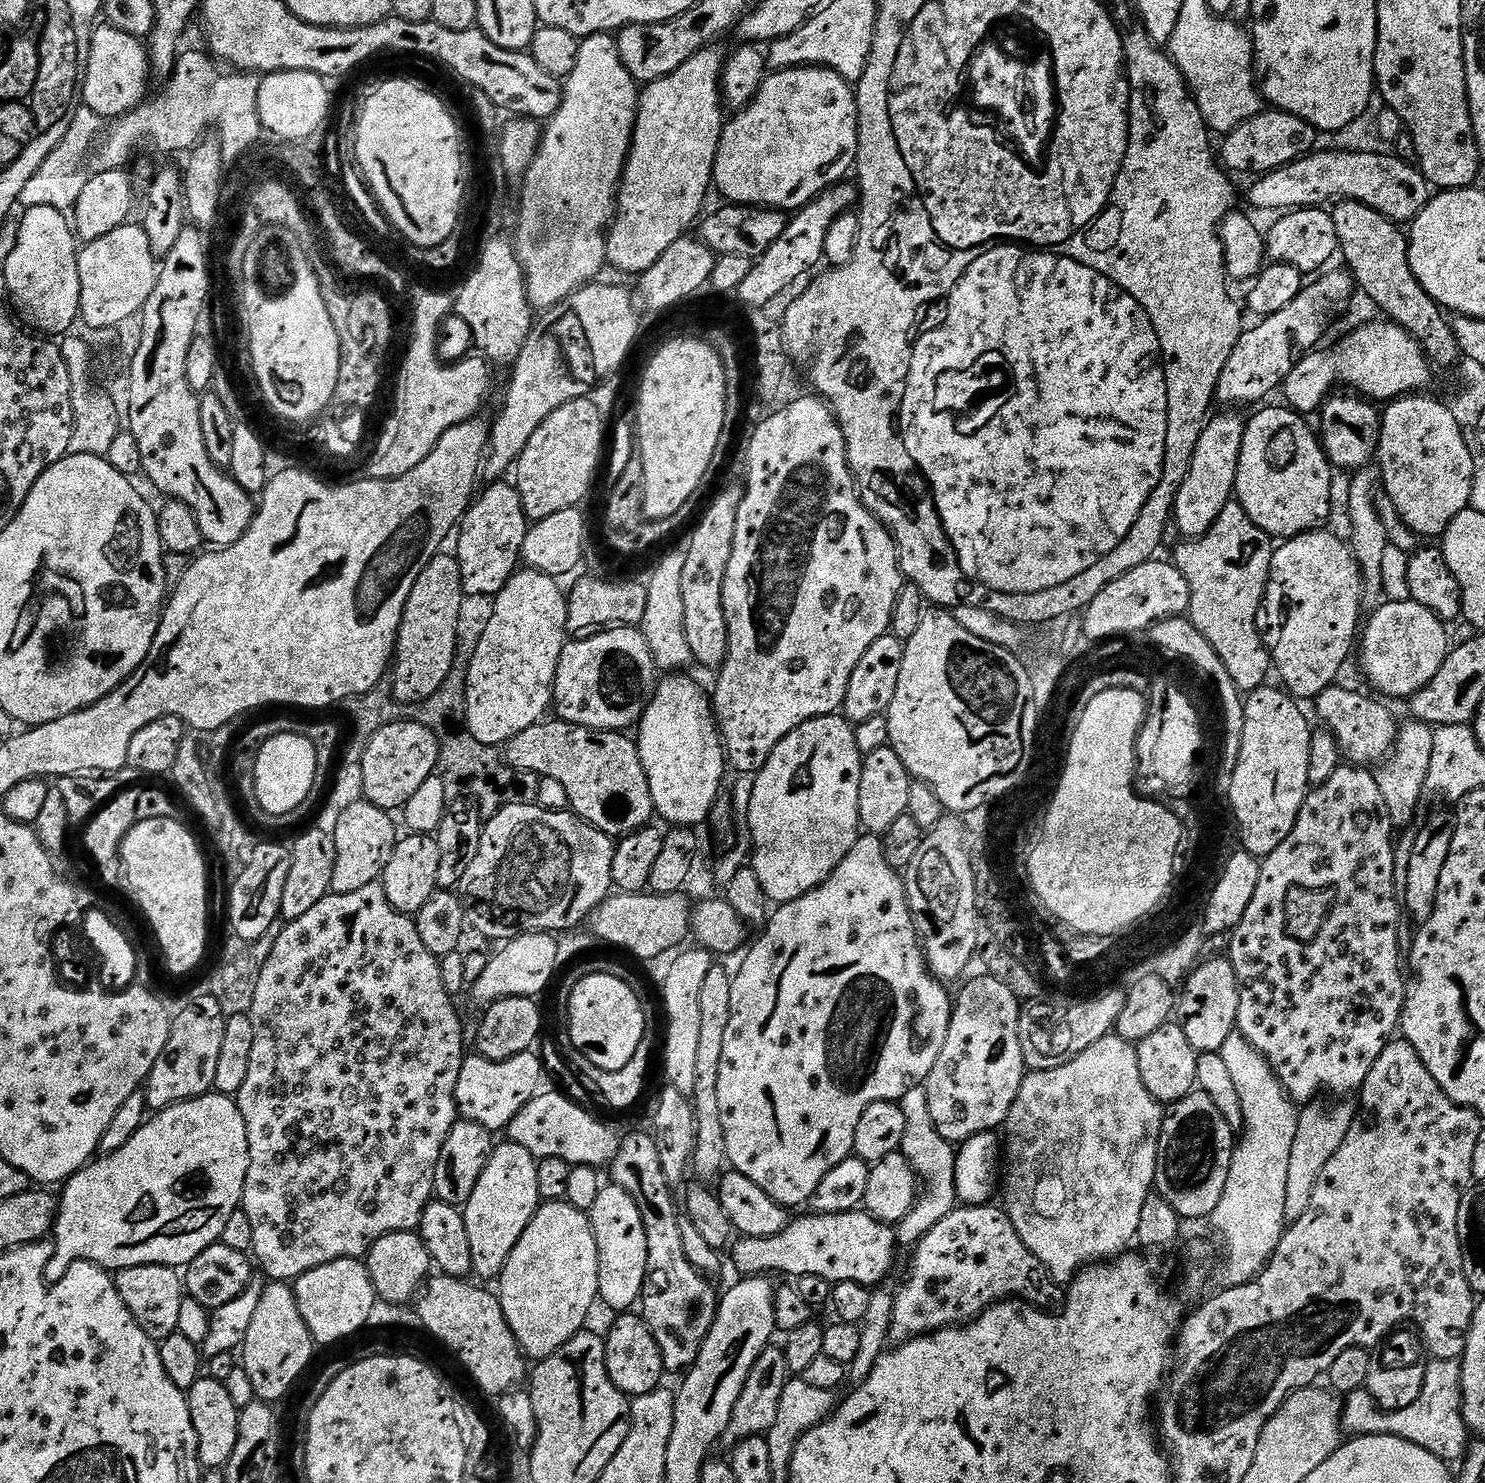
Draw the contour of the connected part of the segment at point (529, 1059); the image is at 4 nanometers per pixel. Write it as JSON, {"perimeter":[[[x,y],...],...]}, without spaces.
{"perimeter":[[[535,1051],[514,1054],[514,1058],[491,1060],[479,1054],[468,1054],[458,1074],[456,1110],[463,1119],[484,1126],[493,1134],[503,1133],[514,1120],[514,1114],[541,1091],[540,1075],[544,1068]]]}

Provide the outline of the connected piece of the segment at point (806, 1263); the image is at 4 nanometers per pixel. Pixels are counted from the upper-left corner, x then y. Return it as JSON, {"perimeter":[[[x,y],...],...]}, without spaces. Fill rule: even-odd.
{"perimeter":[[[857,1210],[846,1214],[807,1214],[789,1219],[786,1227],[778,1234],[758,1238],[746,1236],[737,1239],[731,1245],[732,1260],[736,1268],[745,1277],[764,1276],[772,1274],[768,1272],[785,1272],[788,1276],[817,1276],[820,1280],[828,1280],[829,1285],[838,1282],[858,1282],[869,1286],[880,1286],[884,1279],[892,1272],[896,1264],[896,1252],[898,1245],[893,1225],[883,1224],[881,1220],[875,1220],[869,1212]]]}

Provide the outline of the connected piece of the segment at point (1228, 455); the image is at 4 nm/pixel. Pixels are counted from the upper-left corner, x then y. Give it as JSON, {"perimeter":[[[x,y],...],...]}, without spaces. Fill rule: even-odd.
{"perimeter":[[[1224,410],[1221,416],[1213,415],[1207,421],[1198,438],[1198,446],[1194,446],[1194,458],[1192,465],[1188,467],[1186,478],[1176,495],[1174,505],[1174,524],[1184,538],[1199,538],[1209,532],[1222,510],[1228,505],[1228,501],[1233,499],[1236,491],[1236,475],[1238,474],[1238,458],[1242,450],[1242,438],[1244,437],[1245,417],[1240,417],[1236,410]]]}

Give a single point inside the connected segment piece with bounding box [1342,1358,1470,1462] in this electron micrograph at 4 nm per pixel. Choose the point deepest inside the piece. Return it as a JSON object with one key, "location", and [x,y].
{"location":[1435,1421]}

